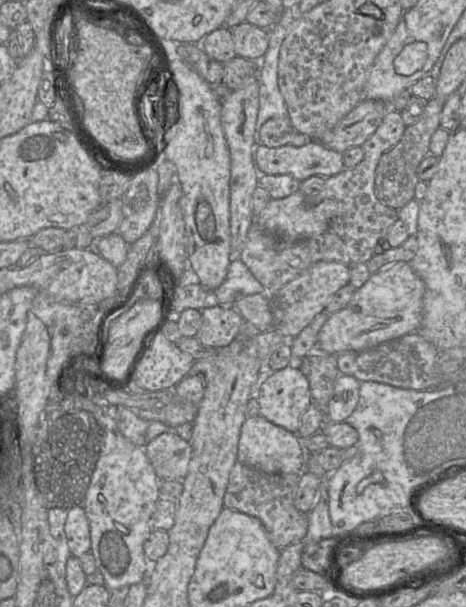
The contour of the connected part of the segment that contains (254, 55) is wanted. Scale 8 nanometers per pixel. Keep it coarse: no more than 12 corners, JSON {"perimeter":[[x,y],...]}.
{"perimeter":[[246,21],[231,29],[236,56],[259,62],[269,30]]}

